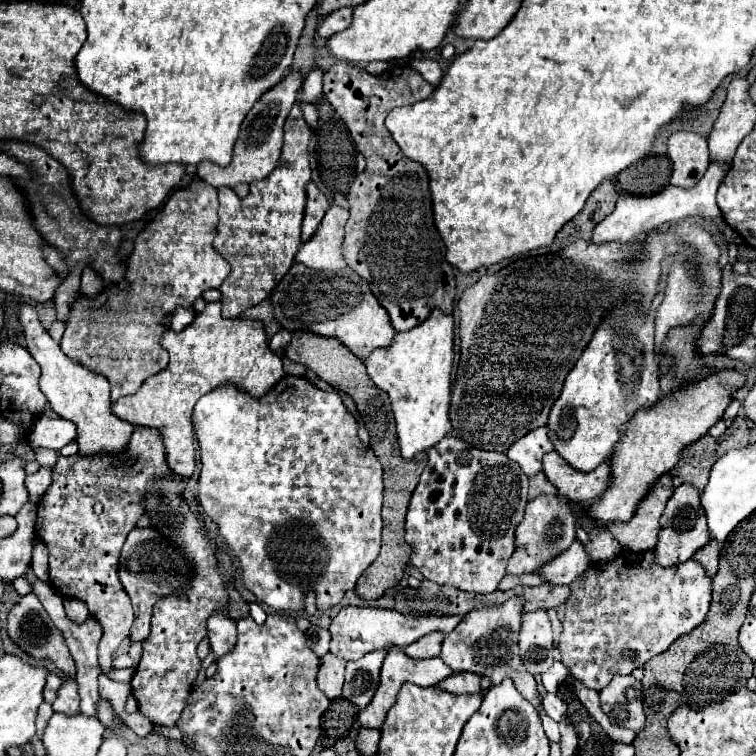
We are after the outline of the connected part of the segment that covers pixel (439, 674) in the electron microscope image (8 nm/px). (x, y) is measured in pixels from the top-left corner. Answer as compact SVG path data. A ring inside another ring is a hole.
M391 646L389 648L389 654L385 656L385 662L383 662L383 670L381 670L381 682L379 682L379 688L371 700L371 704L367 708L361 710L359 714L359 724L363 728L373 728L373 730L381 730L383 722L385 722L385 716L389 712L389 708L393 706L393 702L397 700L397 694L401 690L401 686L405 682L413 682L417 686L423 686L423 688L429 688L429 686L435 686L439 684L441 680L445 680L447 676L451 676L453 670L441 660L441 658L427 658L427 660L413 660L409 656L405 656L405 652L401 648L395 648Z

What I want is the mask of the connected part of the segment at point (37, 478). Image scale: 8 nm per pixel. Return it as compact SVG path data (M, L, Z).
M41 468L37 474L31 474L25 478L25 486L27 486L29 498L33 504L37 504L41 500L41 496L49 488L49 484L51 484L51 470L49 468Z

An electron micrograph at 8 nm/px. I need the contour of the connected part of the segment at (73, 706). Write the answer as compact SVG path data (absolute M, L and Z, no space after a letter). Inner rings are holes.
M63 680L61 688L57 690L57 700L53 702L53 712L63 712L63 714L79 712L79 692L75 680Z

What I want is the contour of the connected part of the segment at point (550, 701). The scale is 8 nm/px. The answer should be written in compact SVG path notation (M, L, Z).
M545 694L545 712L555 720L560 722L567 716L567 704L556 694Z

